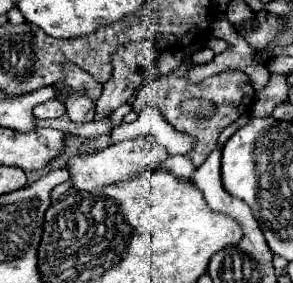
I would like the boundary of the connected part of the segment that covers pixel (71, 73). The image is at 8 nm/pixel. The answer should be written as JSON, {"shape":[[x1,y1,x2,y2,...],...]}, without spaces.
{"shape":[[66,63,64,69,64,83,72,85,72,89,86,89,92,99,100,97,100,83,96,83,88,73,78,69,74,63]]}

